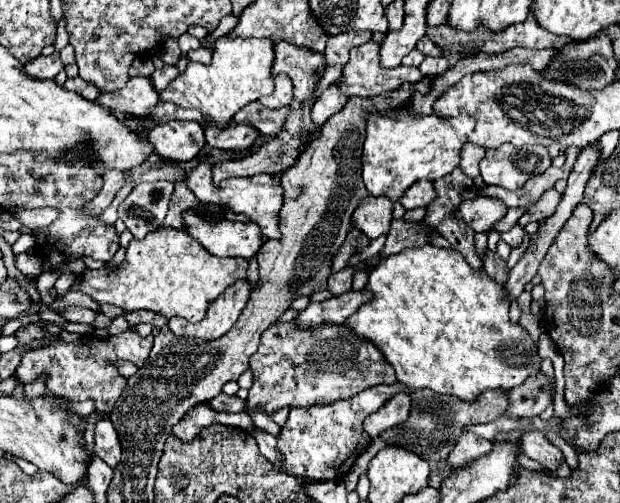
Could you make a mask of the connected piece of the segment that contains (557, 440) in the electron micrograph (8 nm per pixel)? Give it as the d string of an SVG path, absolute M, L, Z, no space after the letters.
M547 432L547 438L563 452L563 457L565 457L567 465L571 469L575 469L577 467L577 453L575 453L575 449L562 439L558 433L552 434L551 432Z

